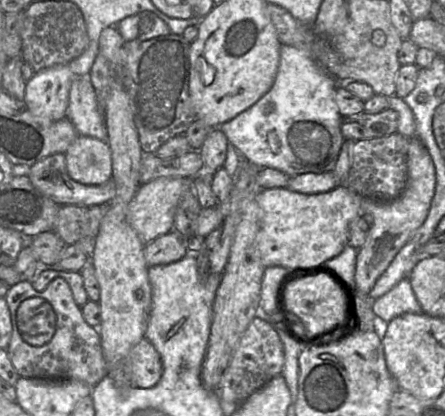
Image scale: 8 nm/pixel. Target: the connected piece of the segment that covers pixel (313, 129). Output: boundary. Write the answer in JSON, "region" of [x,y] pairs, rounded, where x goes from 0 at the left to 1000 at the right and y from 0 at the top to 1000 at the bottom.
{"region":[[[631,108],[627,132],[627,159],[609,214],[560,262],[499,298],[494,313],[546,382],[582,404],[611,404],[652,425],[746,413],[773,341],[766,320],[769,279],[753,228],[762,204],[775,195],[757,192],[692,127],[656,111]]]}

